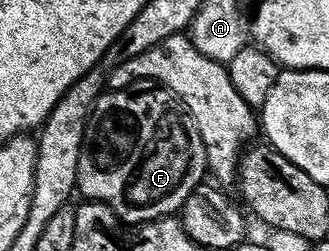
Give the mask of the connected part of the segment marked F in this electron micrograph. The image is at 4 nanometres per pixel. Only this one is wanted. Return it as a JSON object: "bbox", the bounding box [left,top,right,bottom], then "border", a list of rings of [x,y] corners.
{"bbox":[77,88,207,224],"border":[[[127,88],[125,90],[110,90],[103,92],[96,100],[92,116],[86,125],[86,135],[84,136],[84,144],[80,148],[80,168],[78,169],[78,189],[77,193],[83,199],[92,202],[103,202],[108,204],[108,208],[112,208],[112,212],[116,212],[116,216],[124,224],[141,224],[144,222],[154,222],[158,218],[174,216],[181,211],[184,200],[188,196],[188,192],[192,192],[192,188],[196,188],[199,182],[207,177],[206,169],[206,153],[204,152],[204,144],[200,140],[200,132],[196,128],[196,124],[190,119],[186,113],[185,106],[165,88],[150,88],[154,90],[138,90]]]}

